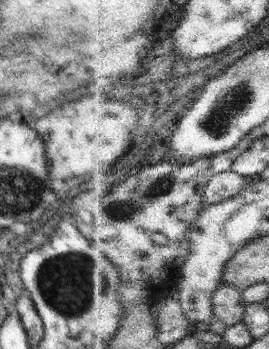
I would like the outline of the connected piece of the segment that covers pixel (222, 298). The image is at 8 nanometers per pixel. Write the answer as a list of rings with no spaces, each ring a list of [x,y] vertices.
[[[224,282],[214,294],[216,316],[227,326],[234,326],[244,321],[248,305],[243,297],[243,291]]]

